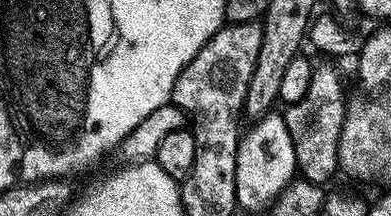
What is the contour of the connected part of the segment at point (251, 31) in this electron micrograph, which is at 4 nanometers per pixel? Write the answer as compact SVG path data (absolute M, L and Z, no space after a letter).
M260 21L250 23L228 23L217 31L212 38L205 43L186 63L186 67L178 75L178 79L172 88L171 104L177 105L189 118L200 117L201 134L204 133L228 133L236 125L236 116L241 116L246 99L246 91L250 87L250 75L254 75L254 63L258 63L258 47L262 47L263 24Z

